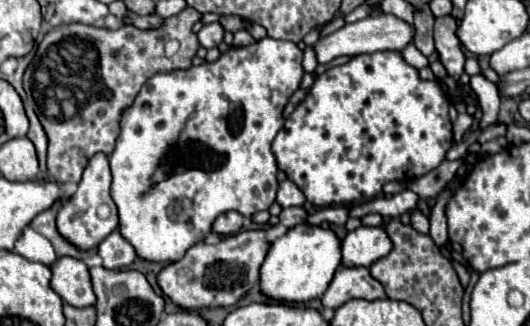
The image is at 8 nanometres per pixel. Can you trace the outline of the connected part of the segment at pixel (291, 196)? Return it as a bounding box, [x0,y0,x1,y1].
[275,179,305,207]

